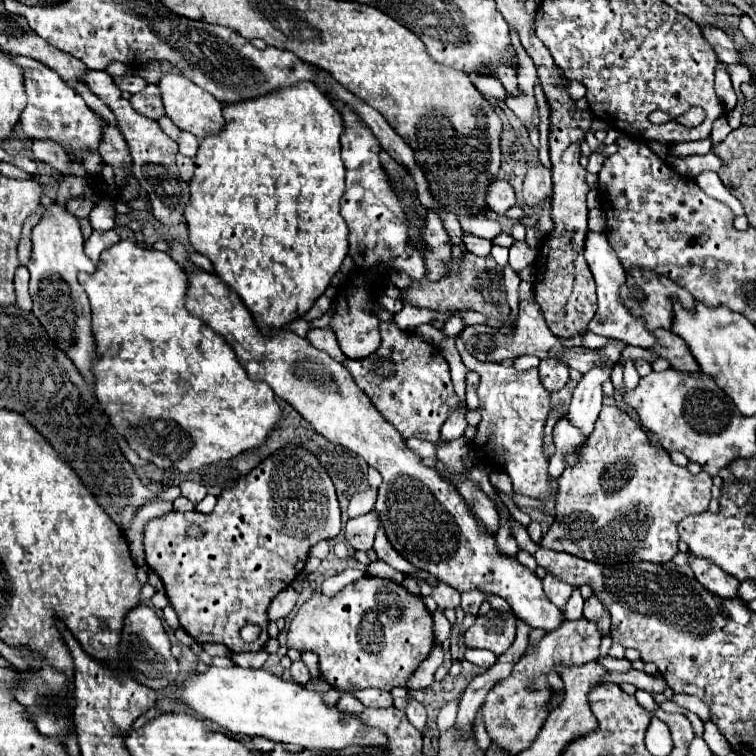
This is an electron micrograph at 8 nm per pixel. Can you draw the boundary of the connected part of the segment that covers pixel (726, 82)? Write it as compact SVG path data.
M718 61L718 65L716 65L716 85L714 85L714 89L716 89L718 99L720 99L722 105L726 107L726 111L732 111L732 109L736 107L736 103L738 103L738 97L736 97L736 93L734 93L734 89L732 89L730 75L728 75L726 69L722 69L722 67L726 67L726 65Z

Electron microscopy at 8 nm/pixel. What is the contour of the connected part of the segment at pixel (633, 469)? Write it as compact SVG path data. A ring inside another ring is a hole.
M604 405L592 435L588 437L582 459L574 467L566 467L558 479L556 495L556 521L550 525L542 539L542 547L576 555L580 559L618 565L618 563L668 563L678 553L678 523L688 515L698 515L708 509L712 477L708 473L692 475L686 467L678 467L670 461L668 451L652 445L648 435L632 421L622 409Z

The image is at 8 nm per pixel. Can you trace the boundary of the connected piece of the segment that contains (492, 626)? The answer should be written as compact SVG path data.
M494 611L480 615L476 623L466 631L464 643L470 649L490 649L492 653L504 653L516 633L516 619L510 613Z

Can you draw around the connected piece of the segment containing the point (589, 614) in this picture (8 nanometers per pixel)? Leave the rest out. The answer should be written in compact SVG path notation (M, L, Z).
M592 595L590 599L584 601L584 617L588 621L598 623L598 627L602 629L604 635L610 631L610 615L608 615L606 607L600 603L600 599L596 599L596 595Z

